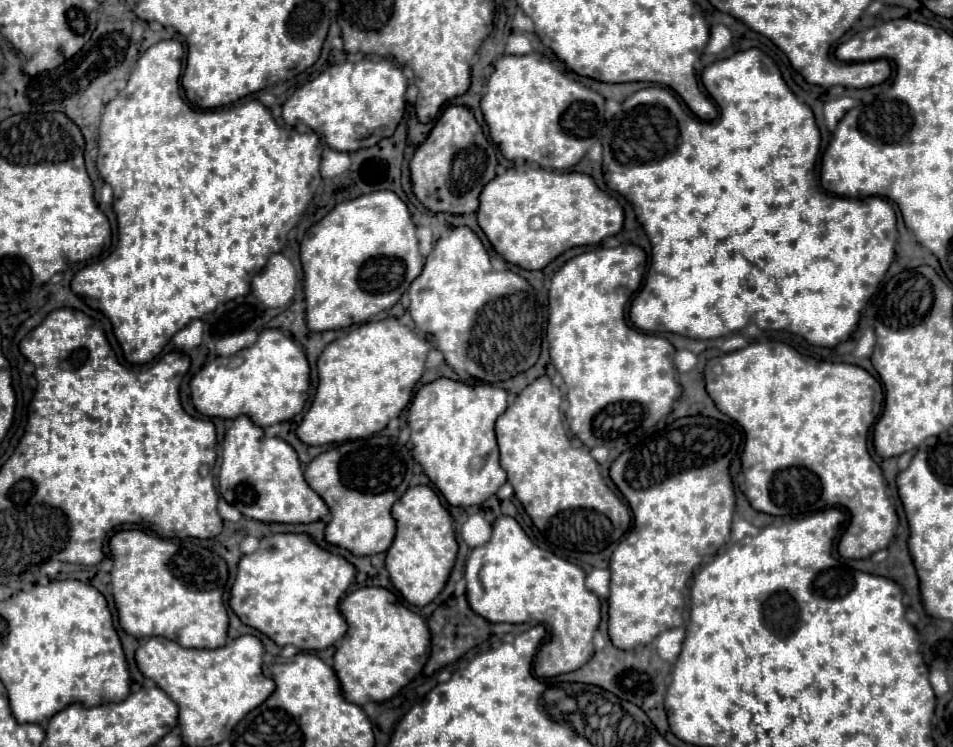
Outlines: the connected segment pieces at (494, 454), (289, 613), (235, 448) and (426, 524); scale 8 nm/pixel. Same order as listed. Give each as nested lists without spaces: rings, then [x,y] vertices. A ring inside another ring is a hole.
[[[449,378],[433,380],[417,390],[411,400],[407,412],[407,426],[411,428],[413,442],[413,460],[421,464],[423,472],[437,486],[437,490],[445,496],[449,506],[471,506],[483,504],[489,496],[493,496],[499,486],[505,484],[507,474],[499,466],[499,450],[495,440],[495,420],[507,408],[507,392],[503,388],[495,388],[489,384],[465,384]]]
[[[273,534],[261,542],[259,550],[239,560],[229,606],[245,626],[259,630],[277,646],[293,644],[307,652],[325,650],[347,632],[337,604],[353,578],[355,568],[349,562],[325,552],[309,536]]]
[[[239,416],[225,432],[219,492],[243,516],[259,522],[309,524],[329,514],[321,496],[305,482],[297,452],[281,438],[265,438],[263,428],[255,426],[247,416]]]
[[[429,486],[409,488],[393,504],[391,516],[397,522],[397,534],[387,550],[385,568],[393,586],[409,604],[425,606],[443,590],[455,562],[457,542],[451,528],[451,516]]]

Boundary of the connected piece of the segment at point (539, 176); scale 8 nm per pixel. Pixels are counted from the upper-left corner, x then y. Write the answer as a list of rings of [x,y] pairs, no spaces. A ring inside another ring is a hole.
[[[513,166],[505,174],[495,176],[485,184],[479,196],[477,222],[485,236],[489,238],[495,252],[499,252],[509,264],[527,270],[541,270],[561,252],[573,246],[599,244],[605,236],[617,234],[623,228],[623,208],[621,204],[597,188],[591,176],[581,172],[549,172],[543,168]]]

